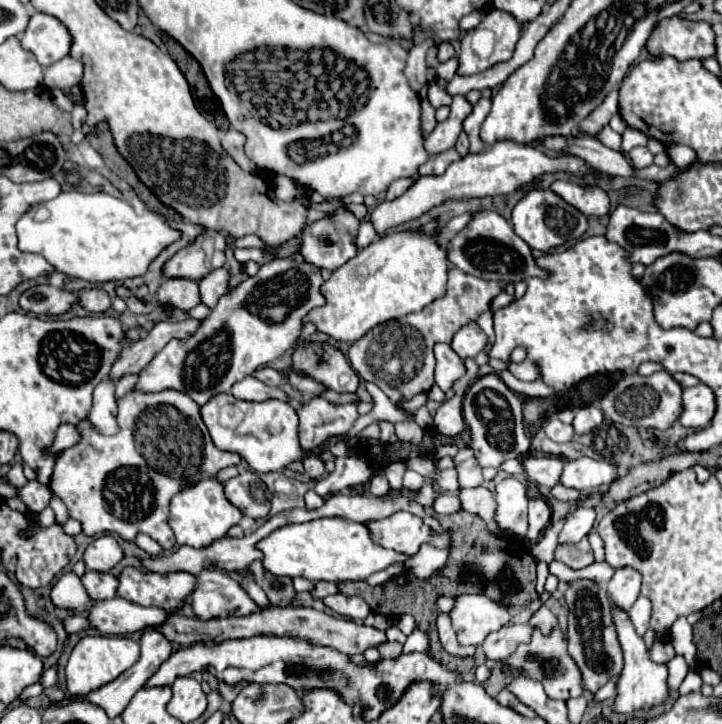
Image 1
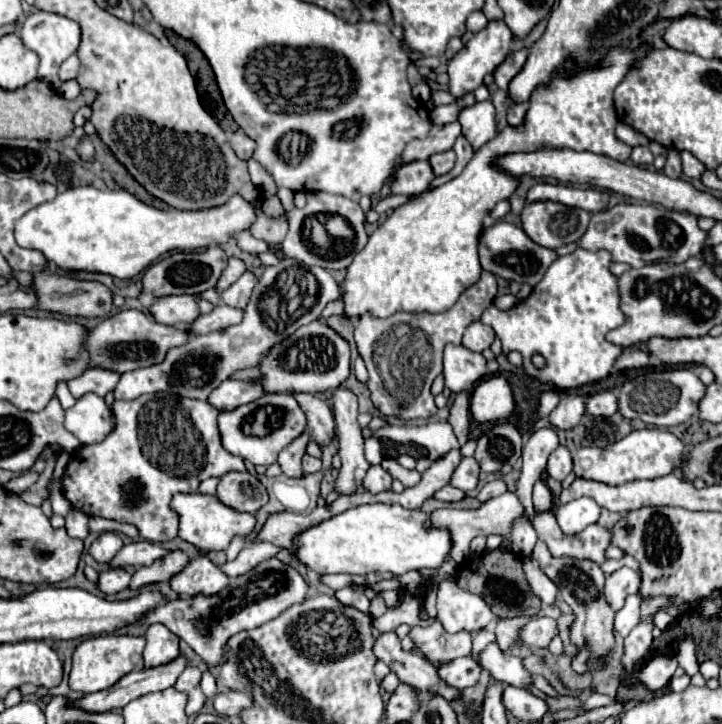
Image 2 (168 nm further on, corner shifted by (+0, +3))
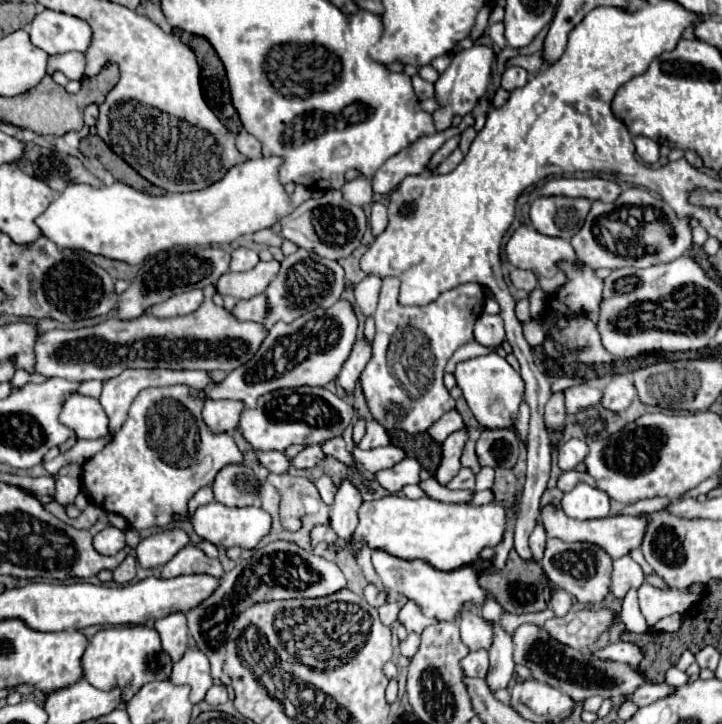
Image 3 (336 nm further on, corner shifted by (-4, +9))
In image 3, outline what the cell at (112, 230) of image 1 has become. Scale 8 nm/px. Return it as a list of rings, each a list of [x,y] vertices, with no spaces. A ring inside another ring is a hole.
[[[280,156],[244,160],[208,188],[162,196],[150,196],[122,182],[104,188],[70,184],[36,218],[36,226],[58,248],[86,250],[126,264],[142,264],[148,256],[174,246],[232,244],[244,234],[272,228],[292,208],[310,198],[310,190],[304,186],[298,186],[292,194],[284,190],[284,184],[278,180],[282,162]]]

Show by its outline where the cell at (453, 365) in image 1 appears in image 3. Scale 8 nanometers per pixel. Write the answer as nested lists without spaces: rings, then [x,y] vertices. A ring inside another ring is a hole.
[[[498,354],[478,356],[456,366],[456,382],[464,392],[464,398],[484,428],[506,428],[516,422],[518,406],[524,398],[524,380],[522,376]]]

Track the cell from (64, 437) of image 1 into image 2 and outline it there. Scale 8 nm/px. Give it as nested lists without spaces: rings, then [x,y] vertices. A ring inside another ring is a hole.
[[[84,394],[72,408],[66,410],[66,430],[82,444],[100,442],[112,430],[110,408],[98,394]]]

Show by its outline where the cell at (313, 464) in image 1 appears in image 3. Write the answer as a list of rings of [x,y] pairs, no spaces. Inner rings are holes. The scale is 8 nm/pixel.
[[[316,444],[316,446],[306,446],[302,452],[298,452],[292,460],[292,466],[298,468],[298,470],[310,470],[314,468],[320,460],[324,458],[324,452],[322,448]]]

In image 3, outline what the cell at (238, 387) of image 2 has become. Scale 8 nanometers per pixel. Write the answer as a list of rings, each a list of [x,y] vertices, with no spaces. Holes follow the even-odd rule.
[[[208,400],[202,408],[202,420],[210,432],[232,432],[238,428],[244,404],[236,400]]]

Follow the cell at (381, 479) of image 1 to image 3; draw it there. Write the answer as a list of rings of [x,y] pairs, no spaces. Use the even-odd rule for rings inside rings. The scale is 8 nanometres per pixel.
[[[404,458],[394,468],[386,468],[376,472],[376,482],[386,488],[388,492],[400,492],[406,484],[418,484],[420,482],[420,462],[414,458]]]

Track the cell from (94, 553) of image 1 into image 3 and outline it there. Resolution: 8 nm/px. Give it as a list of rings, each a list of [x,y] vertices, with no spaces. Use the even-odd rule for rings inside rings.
[[[108,526],[104,530],[100,530],[96,536],[94,536],[94,548],[104,554],[104,556],[114,556],[116,552],[120,552],[122,548],[126,546],[126,538],[124,538],[124,532],[114,528],[114,526]]]

